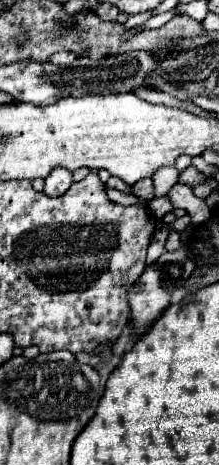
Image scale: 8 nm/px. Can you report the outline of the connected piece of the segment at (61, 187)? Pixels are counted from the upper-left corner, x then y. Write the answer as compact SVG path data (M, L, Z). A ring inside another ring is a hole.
M53 169L53 173L49 173L49 177L45 179L43 191L49 197L61 197L71 187L71 183L73 183L73 179L67 169Z

